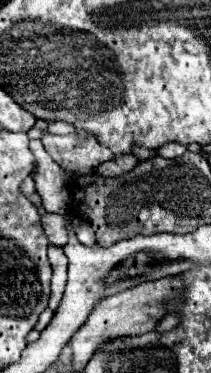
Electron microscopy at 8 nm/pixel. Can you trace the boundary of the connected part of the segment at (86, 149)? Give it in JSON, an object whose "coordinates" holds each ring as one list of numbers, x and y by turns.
{"coordinates":[[78,132,68,136,42,136,42,144,46,152,54,158,70,174,94,172,100,162,116,160,110,148,100,144,94,136,82,136]]}

